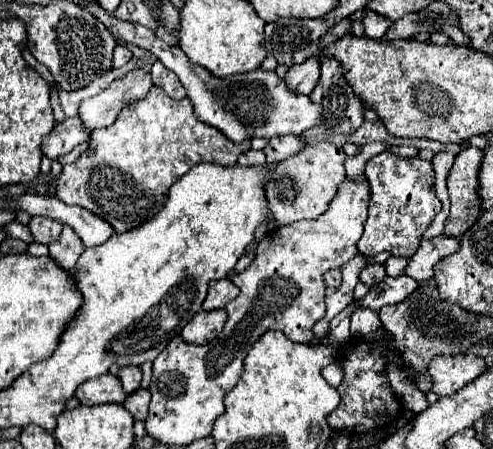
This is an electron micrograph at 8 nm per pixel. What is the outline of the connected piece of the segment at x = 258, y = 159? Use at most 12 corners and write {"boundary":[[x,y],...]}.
{"boundary":[[248,149],[238,157],[240,165],[264,165],[264,151]]}

